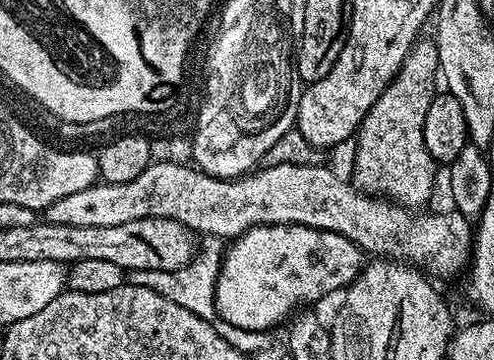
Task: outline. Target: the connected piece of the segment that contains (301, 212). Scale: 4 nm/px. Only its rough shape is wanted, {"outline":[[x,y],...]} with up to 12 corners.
{"outline":[[156,160],[57,198],[48,224],[169,218],[336,232],[435,276],[468,271],[472,221],[360,192],[323,164],[222,180]]}

